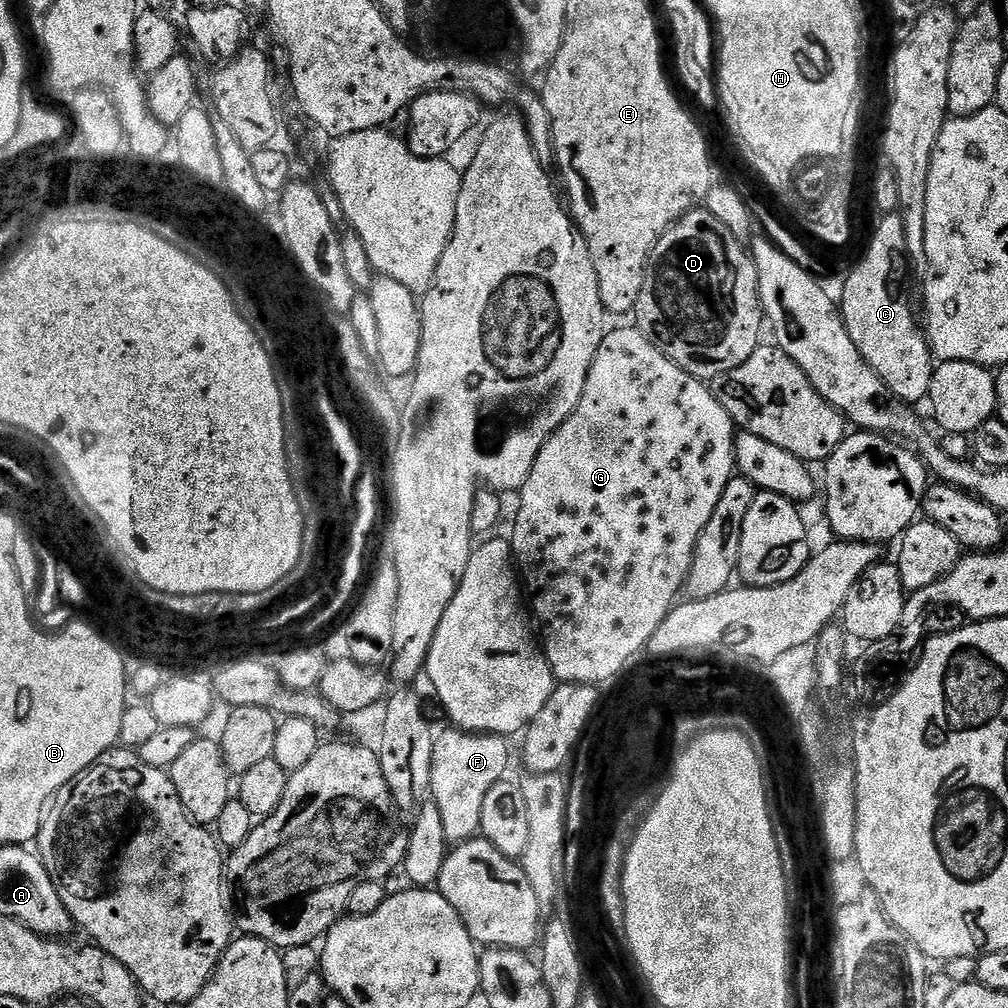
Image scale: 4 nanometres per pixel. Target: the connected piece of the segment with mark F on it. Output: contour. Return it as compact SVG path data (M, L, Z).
M451 730L452 732L439 733L434 742L434 754L432 755L432 769L430 778L431 799L442 810L442 827L446 829L446 838L449 845L463 844L464 841L473 839L480 832L482 822L482 802L486 802L486 794L490 794L490 786L505 779L508 768L508 744L503 736L491 734L477 734L463 730Z

